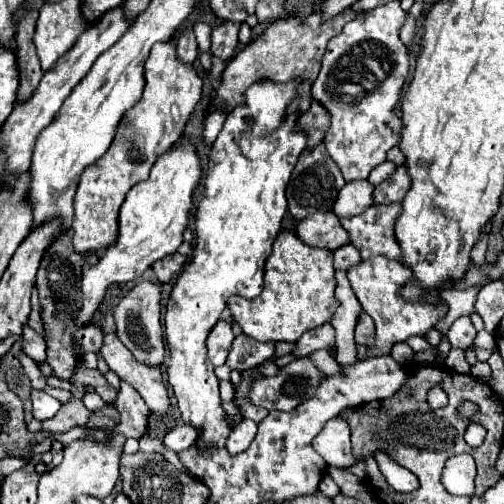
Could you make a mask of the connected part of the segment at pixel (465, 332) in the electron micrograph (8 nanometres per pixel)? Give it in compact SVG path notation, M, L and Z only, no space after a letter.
M469 316L457 318L457 320L453 322L453 326L449 328L449 332L447 332L447 338L449 338L451 346L453 346L453 348L461 348L461 350L471 348L475 336L477 336L477 330L475 330L473 322L469 320Z

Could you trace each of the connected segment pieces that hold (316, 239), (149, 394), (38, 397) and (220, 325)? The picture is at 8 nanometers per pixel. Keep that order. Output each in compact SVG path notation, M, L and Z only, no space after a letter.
M317 212L315 216L301 220L295 232L305 244L317 248L335 250L341 248L343 244L349 244L347 230L343 230L339 218L333 212Z
M107 334L101 348L103 360L125 382L129 382L145 400L147 408L155 414L171 412L171 398L161 368L149 368L133 358L133 354L121 344L117 334Z
M31 390L31 402L33 402L33 416L37 420L47 420L51 416L57 414L57 410L61 408L61 402L51 398L49 394L41 392L41 390Z
M219 320L213 330L207 336L207 352L213 366L223 366L225 358L229 354L229 348L233 344L235 334L231 332L231 324L225 320Z

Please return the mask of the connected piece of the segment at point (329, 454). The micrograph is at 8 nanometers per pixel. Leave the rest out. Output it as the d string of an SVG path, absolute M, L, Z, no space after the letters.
M331 418L319 436L313 438L315 452L327 462L327 466L347 468L355 464L351 454L351 440L349 440L349 426L343 418Z

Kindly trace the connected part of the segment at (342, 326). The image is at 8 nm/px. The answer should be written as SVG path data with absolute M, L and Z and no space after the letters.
M335 272L335 276L337 276L335 296L341 302L341 306L333 314L331 324L337 332L337 344L335 344L337 356L335 356L335 360L345 366L345 364L353 364L353 362L343 362L343 350L353 350L355 348L353 330L355 330L355 324L359 322L359 316L361 316L363 308L361 308L357 296L351 292L351 284L349 284L345 272Z

